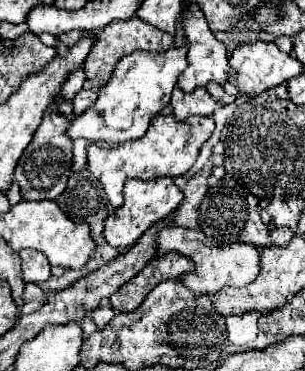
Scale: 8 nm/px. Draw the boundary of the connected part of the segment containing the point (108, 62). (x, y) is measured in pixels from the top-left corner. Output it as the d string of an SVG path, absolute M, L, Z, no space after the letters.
M138 17L132 19L124 19L124 21L112 21L110 25L106 25L98 35L96 35L96 43L90 49L86 61L84 61L84 71L86 71L86 79L92 83L92 89L98 91L100 87L104 87L110 81L110 75L114 71L114 65L128 53L134 53L138 49L148 49L148 51L164 51L168 47L174 45L174 37L168 35L166 31L160 31L148 23L144 23Z

